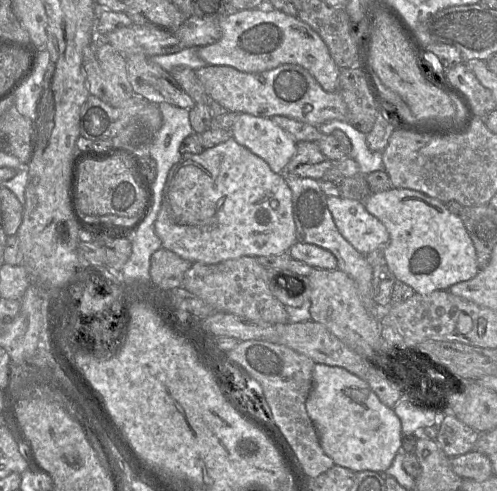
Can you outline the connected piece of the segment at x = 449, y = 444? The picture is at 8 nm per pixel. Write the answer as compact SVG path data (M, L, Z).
M448 414L442 419L435 442L447 457L455 457L474 450L479 434Z

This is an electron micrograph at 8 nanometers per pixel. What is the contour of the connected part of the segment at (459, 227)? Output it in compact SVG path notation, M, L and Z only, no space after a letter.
M391 187L371 193L365 200L366 209L378 218L390 233L383 256L395 278L411 286L416 293L429 294L436 290L448 290L452 285L474 278L477 266L476 250L460 217L450 212L445 203L420 191Z

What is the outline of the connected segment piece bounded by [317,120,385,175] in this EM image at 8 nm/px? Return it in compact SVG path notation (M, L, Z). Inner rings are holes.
M331 120L317 128L323 135L331 135L334 130L338 129L349 138L352 144L350 157L358 163L361 173L368 175L374 171L385 170L382 152L370 150L366 141L367 134L358 131L349 122Z

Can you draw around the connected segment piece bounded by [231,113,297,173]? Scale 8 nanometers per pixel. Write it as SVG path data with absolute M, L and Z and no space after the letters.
M239 113L231 128L231 132L232 137L238 144L262 158L275 173L284 172L287 164L293 158L297 150L297 142L270 118Z

